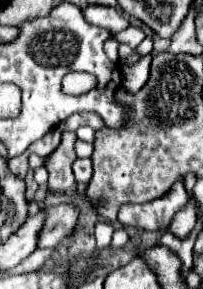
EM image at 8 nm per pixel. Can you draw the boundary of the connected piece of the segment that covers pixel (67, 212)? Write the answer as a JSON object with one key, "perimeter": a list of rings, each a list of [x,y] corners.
{"perimeter":[[[52,205],[42,209],[46,213],[44,227],[38,235],[38,249],[44,247],[56,247],[66,235],[72,233],[72,229],[78,223],[78,209],[74,205]]]}

